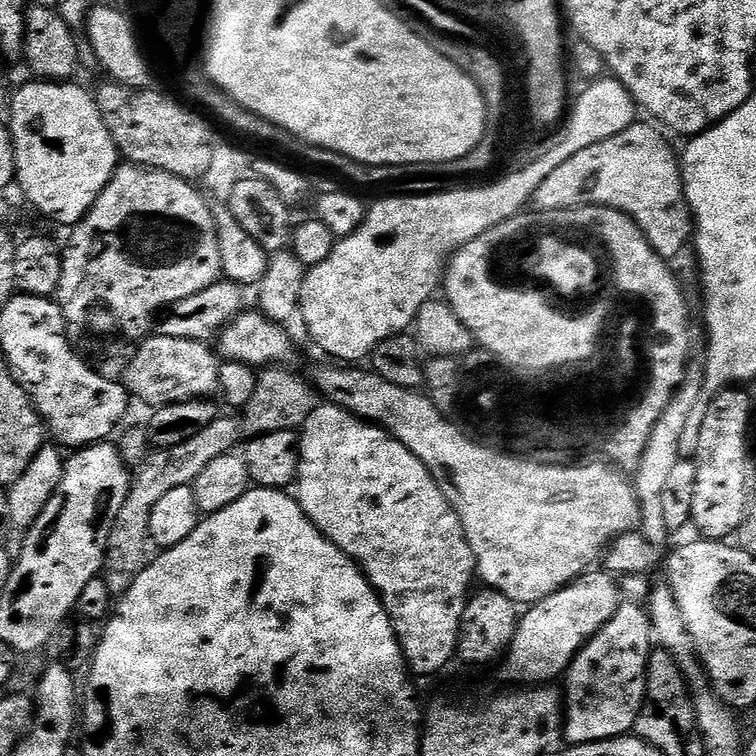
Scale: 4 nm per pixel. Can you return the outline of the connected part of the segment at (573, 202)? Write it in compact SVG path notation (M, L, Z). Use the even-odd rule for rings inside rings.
M634 123L626 130L622 130L622 134L614 134L614 138L606 138L606 142L586 146L586 150L582 150L562 166L558 166L558 170L554 170L554 174L550 174L546 182L542 182L542 186L536 191L534 204L537 204L540 210L579 208L580 205L604 205L616 209L635 221L651 247L665 261L674 262L687 244L689 247L693 239L695 219L691 215L686 197L677 149L675 152L668 145L667 138L663 136L665 133L659 127L648 124Z

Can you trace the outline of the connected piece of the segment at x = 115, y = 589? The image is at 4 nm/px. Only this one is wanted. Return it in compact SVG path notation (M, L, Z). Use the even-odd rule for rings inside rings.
M224 414L217 415L214 422L210 422L192 439L180 443L176 447L159 449L153 451L144 462L143 466L133 479L132 489L128 492L127 500L123 503L122 510L119 511L118 518L112 524L110 538L108 539L108 549L105 552L105 566L102 570L102 578L107 582L107 588L111 590L114 596L121 596L130 588L134 578L143 570L148 562L146 557L146 546L150 542L149 520L150 514L158 504L163 495L170 493L174 489L185 488L193 485L200 473L205 470L214 458L229 455L236 444L236 439L240 436L240 428Z

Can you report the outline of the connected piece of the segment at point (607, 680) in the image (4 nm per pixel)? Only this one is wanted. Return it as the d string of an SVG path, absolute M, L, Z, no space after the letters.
M628 602L621 603L619 610L614 614L614 618L610 618L610 622L606 622L606 626L602 626L602 630L598 630L598 634L592 637L587 644L584 645L584 649L581 650L577 656L572 659L572 664L569 666L566 675L563 677L562 683L562 696L566 701L566 707L564 709L564 726L562 729L563 739L567 741L569 745L575 746L578 744L594 744L599 740L612 740L615 736L629 735L635 729L636 720L640 716L640 709L644 707L646 699L646 693L648 690L648 656L654 650L654 641L651 637L652 627L648 621L647 611L643 607L640 608L636 604L628 604Z

